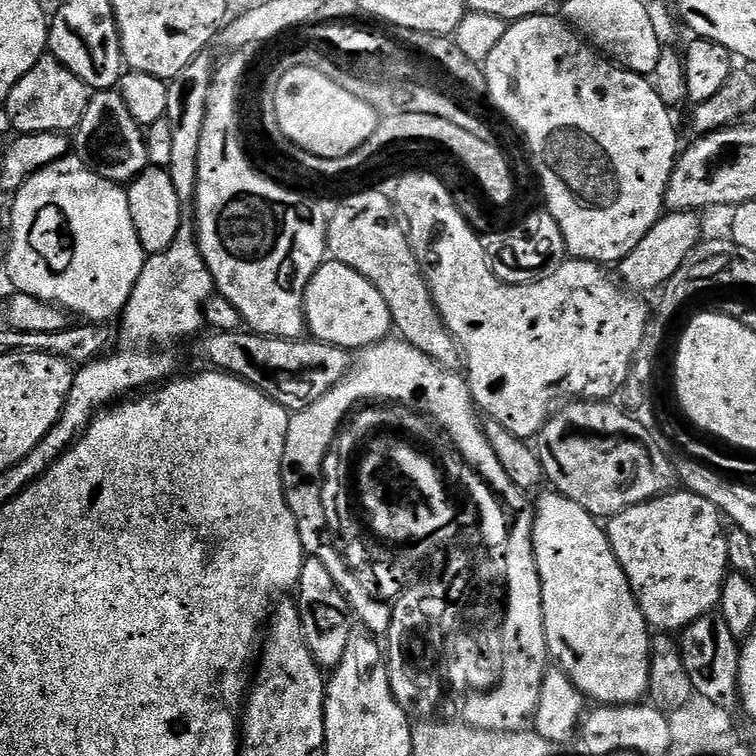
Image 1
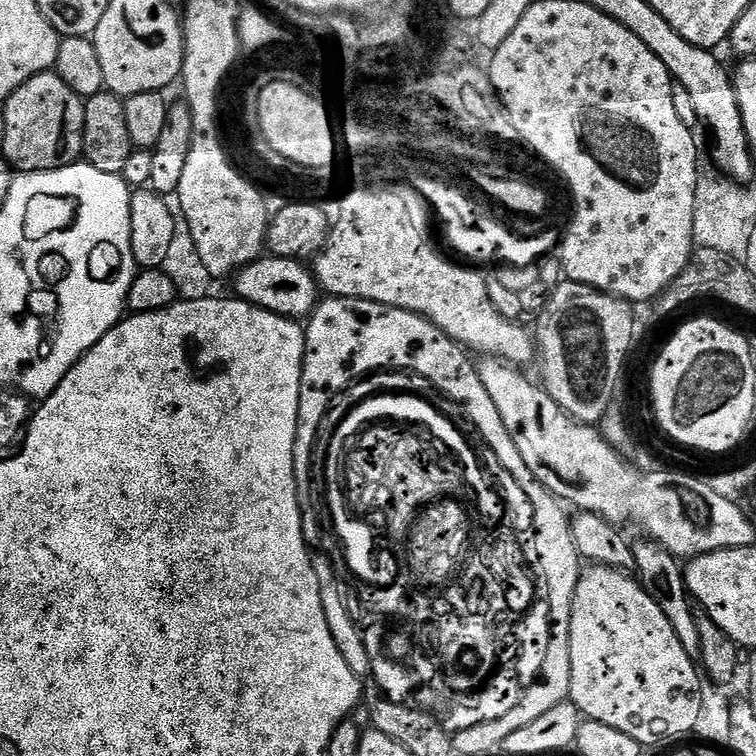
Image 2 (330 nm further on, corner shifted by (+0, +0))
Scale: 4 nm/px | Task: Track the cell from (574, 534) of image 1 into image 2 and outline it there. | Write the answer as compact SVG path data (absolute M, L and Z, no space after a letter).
M604 564L585 567L574 590L568 641L572 667L570 700L576 705L581 717L614 726L614 730L630 734L630 738L642 746L676 740L687 732L695 733L705 694L705 689L700 688L700 676L696 673L697 661L692 660L686 650L682 650L682 642L678 642L674 626L666 622L666 614L658 610L658 602L646 594L639 579L633 578L627 571L607 568Z

